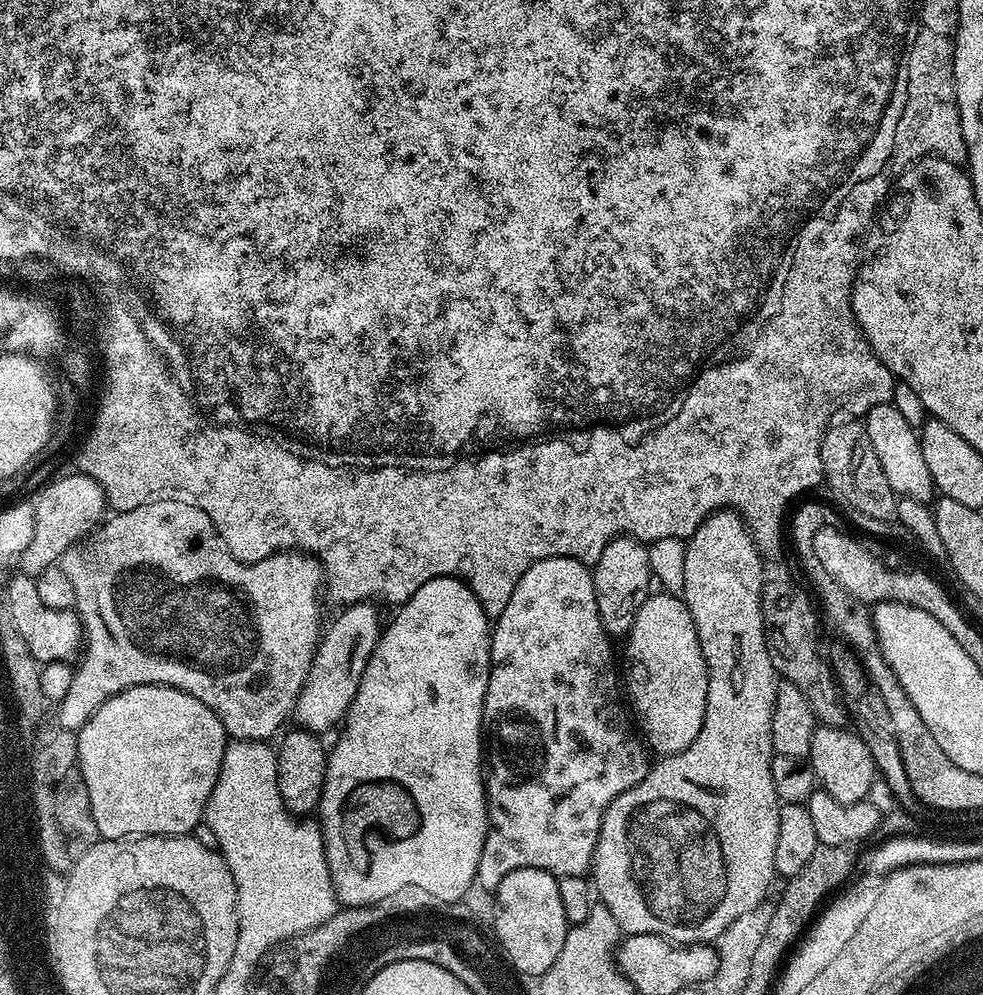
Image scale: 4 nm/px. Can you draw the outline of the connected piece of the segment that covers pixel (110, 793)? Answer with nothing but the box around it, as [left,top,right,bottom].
[76,684,230,840]

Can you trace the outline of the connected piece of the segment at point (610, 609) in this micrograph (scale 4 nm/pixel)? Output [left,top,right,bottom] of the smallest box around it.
[591,536,652,637]

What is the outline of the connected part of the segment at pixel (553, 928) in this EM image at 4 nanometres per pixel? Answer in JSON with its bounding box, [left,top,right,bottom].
[494,868,569,975]

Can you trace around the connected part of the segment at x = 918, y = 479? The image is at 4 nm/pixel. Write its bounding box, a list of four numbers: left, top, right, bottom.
[862,403,934,502]

